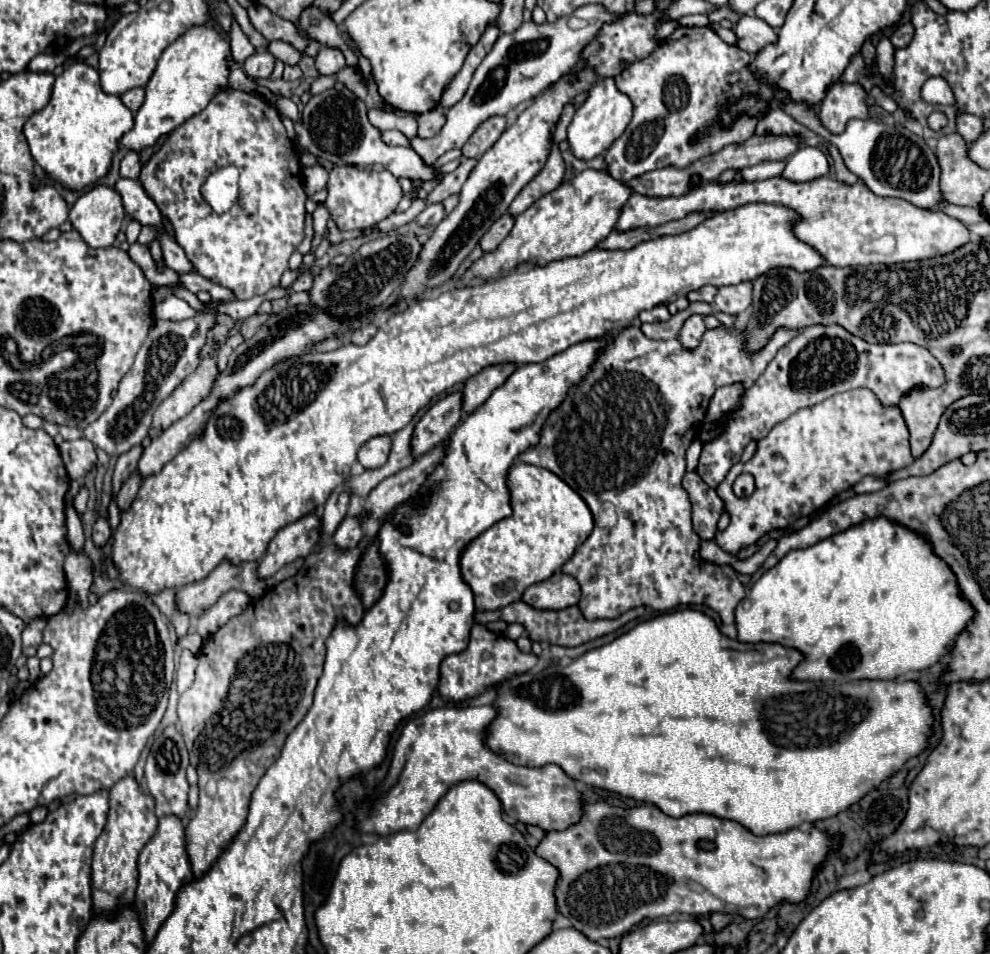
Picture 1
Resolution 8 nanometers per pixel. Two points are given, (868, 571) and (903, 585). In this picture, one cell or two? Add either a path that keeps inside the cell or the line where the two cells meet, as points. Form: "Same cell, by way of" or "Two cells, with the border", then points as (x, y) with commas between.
Same cell, by way of (883, 581)

